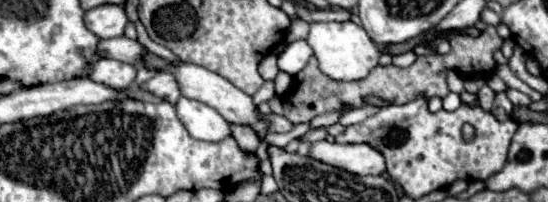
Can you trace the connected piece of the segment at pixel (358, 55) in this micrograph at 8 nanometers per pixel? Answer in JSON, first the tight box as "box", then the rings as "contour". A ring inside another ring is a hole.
{"box":[307,21,379,81],"contour":[[[351,21],[347,23],[311,23],[307,43],[313,47],[319,61],[319,69],[337,81],[365,79],[373,67],[379,65],[379,47],[367,35],[367,31]]]}

